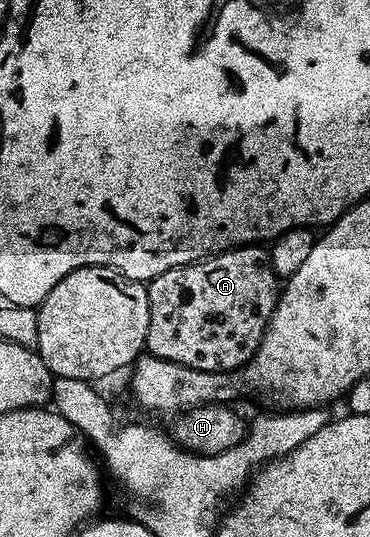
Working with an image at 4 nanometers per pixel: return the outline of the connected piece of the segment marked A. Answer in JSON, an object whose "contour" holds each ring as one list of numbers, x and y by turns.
{"contour":[[237,249,219,257,209,257,195,265,179,269,165,269,145,282,146,326,142,336,141,352,161,362,187,370,220,373,240,363,260,327,262,316,270,306,272,283,266,277,262,258,255,250]]}

